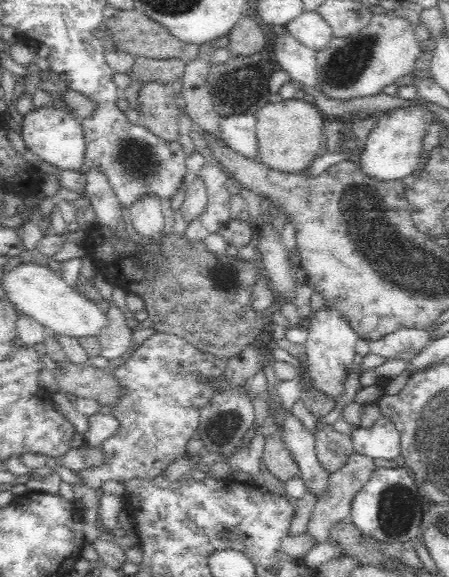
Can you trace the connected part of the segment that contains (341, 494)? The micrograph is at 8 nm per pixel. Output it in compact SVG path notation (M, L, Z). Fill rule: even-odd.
M362 454L350 455L341 468L335 469L330 474L328 487L326 487L328 488L328 494L324 498L318 498L310 527L306 533L314 536L318 543L327 543L335 526L340 523L346 523L348 526L353 525L354 522L351 517L352 501L376 469L373 458Z

